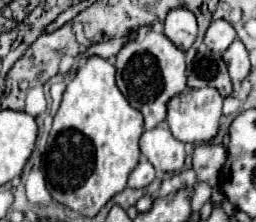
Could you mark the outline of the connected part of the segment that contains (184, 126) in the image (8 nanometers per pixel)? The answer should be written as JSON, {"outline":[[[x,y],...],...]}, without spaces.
{"outline":[[[186,88],[168,104],[168,124],[180,142],[210,142],[220,130],[222,96],[216,88]]]}

